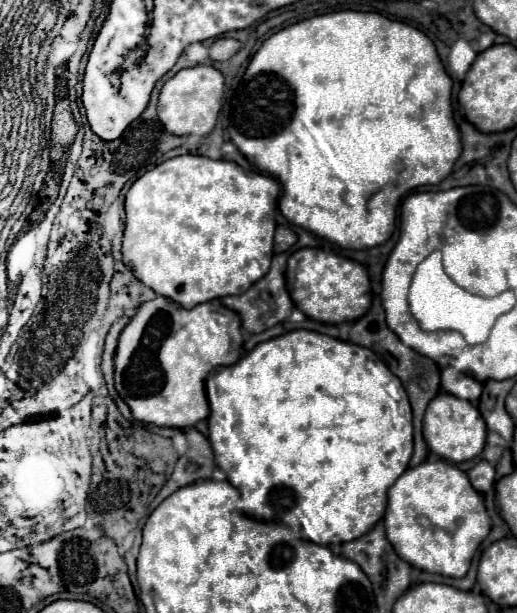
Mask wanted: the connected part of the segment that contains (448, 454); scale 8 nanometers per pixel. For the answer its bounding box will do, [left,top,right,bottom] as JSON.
[423,392,487,464]

